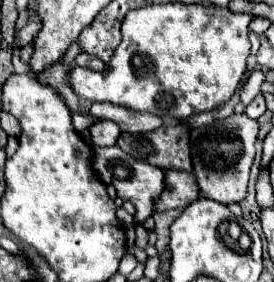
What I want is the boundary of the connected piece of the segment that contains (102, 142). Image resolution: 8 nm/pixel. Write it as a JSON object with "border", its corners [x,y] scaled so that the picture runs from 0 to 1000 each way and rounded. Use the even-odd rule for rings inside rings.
{"border":[[[350,426],[328,447],[328,496],[336,518],[380,525],[380,518],[416,518],[423,496],[438,482],[438,454],[423,454],[423,440],[394,433],[394,426]]]}

